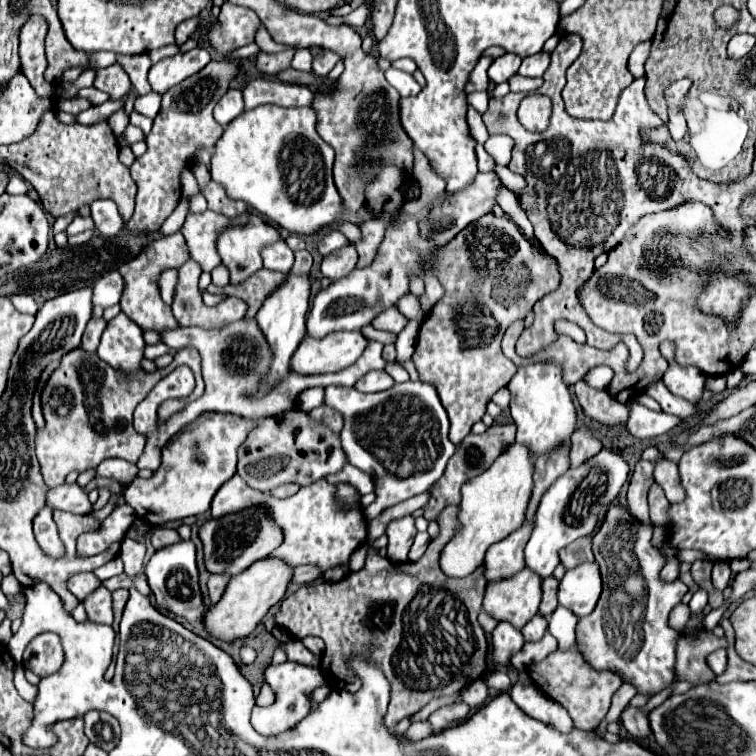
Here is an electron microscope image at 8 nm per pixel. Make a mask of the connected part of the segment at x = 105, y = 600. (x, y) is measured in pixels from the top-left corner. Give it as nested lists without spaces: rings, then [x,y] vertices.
[[[103,585],[99,589],[95,589],[95,593],[89,593],[81,603],[83,603],[85,611],[87,611],[87,617],[93,623],[105,623],[105,625],[111,625],[113,623],[111,591],[105,589]]]

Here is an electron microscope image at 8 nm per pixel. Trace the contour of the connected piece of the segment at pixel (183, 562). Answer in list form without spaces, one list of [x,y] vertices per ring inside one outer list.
[[[179,541],[165,549],[155,551],[151,561],[145,565],[145,575],[149,579],[149,587],[153,591],[155,603],[171,611],[173,615],[185,617],[191,625],[203,625],[203,617],[207,613],[203,605],[203,595],[199,589],[199,569],[195,563],[195,545],[193,541]]]

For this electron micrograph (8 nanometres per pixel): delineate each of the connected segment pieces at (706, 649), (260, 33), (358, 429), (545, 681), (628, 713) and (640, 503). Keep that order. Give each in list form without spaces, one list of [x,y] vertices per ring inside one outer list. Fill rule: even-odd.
[[[703,631],[695,639],[681,637],[677,645],[675,675],[691,683],[709,683],[711,679],[715,679],[715,675],[707,667],[705,657],[719,647],[727,647],[727,641],[725,637],[711,635],[711,631]]]
[[[260,25],[256,31],[255,42],[257,45],[259,45],[259,49],[265,53],[277,53],[290,48],[282,44],[277,44],[275,41],[273,41],[263,25]]]
[[[405,381],[393,385],[393,389],[381,393],[359,393],[357,389],[347,387],[325,387],[325,405],[343,415],[343,431],[341,445],[347,453],[347,461],[361,471],[367,471],[375,477],[375,495],[377,499],[367,507],[365,517],[373,519],[387,507],[393,507],[413,495],[425,493],[429,485],[433,485],[445,471],[449,457],[455,451],[455,445],[449,441],[449,419],[437,397],[437,391],[431,389],[429,383],[421,381]]]
[[[571,645],[569,649],[559,649],[557,647],[543,661],[539,661],[535,665],[527,665],[527,673],[533,679],[533,683],[547,697],[561,703],[569,711],[575,727],[585,729],[585,731],[593,731],[605,719],[605,715],[611,707],[611,697],[623,685],[623,679],[617,673],[591,669],[591,665],[579,653],[577,645]]]
[[[627,707],[623,713],[621,713],[621,721],[623,721],[623,727],[633,735],[633,737],[647,737],[651,733],[649,729],[649,719],[647,715],[643,713],[643,709],[639,707]]]
[[[641,459],[633,471],[633,479],[627,489],[627,505],[625,507],[643,525],[651,523],[649,513],[647,513],[647,491],[653,483],[653,465],[655,463]]]

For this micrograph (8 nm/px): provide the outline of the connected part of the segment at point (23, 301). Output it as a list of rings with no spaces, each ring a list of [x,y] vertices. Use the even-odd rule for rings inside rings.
[[[11,295],[9,299],[11,299],[11,303],[15,305],[17,311],[35,315],[35,299],[31,295]]]

